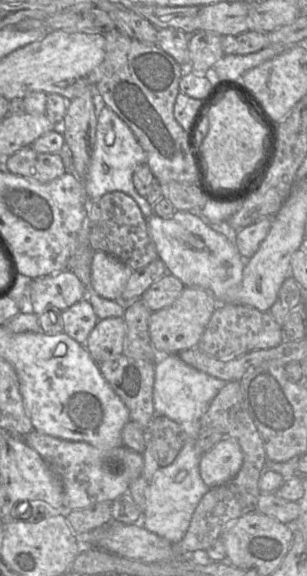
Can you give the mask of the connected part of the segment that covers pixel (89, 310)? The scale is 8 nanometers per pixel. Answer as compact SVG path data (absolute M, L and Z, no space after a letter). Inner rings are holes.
M87 296L64 310L62 318L63 332L80 344L86 343L89 334L99 321Z

